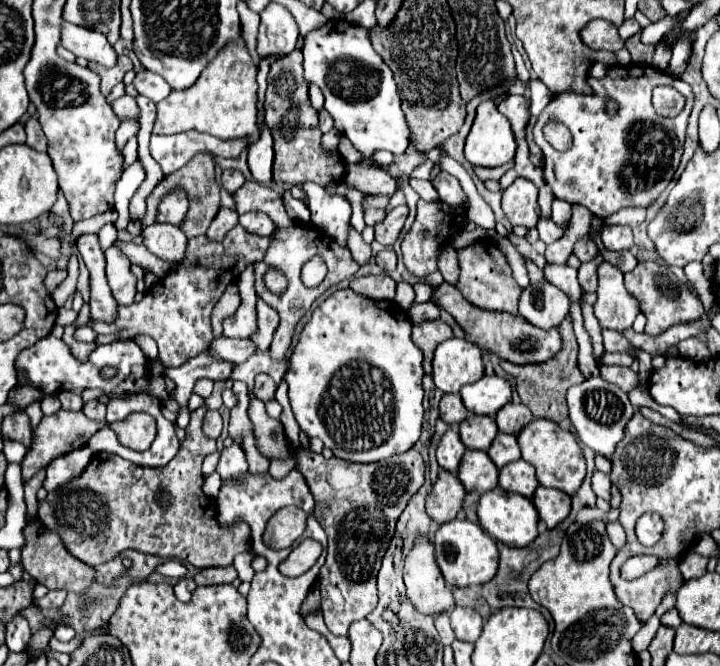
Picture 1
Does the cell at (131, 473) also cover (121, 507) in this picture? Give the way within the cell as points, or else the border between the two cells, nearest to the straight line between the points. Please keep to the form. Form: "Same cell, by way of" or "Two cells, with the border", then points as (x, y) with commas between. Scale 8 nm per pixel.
Same cell, by way of (120, 490)

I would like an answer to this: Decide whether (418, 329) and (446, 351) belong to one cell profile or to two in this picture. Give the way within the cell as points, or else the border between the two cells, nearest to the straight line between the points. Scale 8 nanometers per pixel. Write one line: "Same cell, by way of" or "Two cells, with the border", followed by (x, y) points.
Two cells, with the border (432, 375), (432, 361), (434, 358), (434, 351), (437, 349), (437, 346), (441, 342), (444, 342), (445, 340), (454, 337)

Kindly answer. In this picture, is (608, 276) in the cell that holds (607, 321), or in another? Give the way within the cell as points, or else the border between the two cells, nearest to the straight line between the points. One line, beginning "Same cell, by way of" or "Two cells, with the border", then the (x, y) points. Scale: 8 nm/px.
Same cell, by way of (609, 299)

